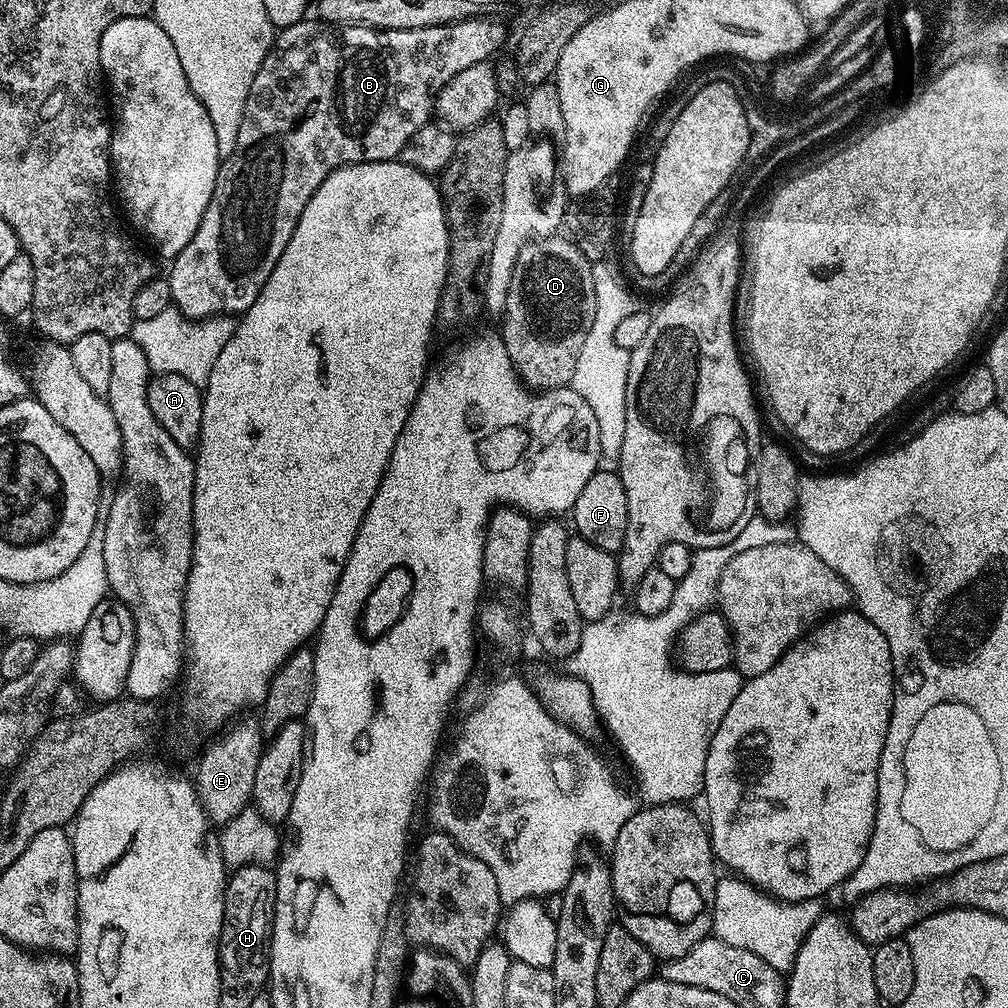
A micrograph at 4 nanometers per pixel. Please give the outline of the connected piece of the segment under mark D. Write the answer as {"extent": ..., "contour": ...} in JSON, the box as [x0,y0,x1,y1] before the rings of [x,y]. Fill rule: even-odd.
{"extent":[498,234,596,393],"contour":[[[549,234],[531,240],[526,246],[522,246],[522,252],[518,254],[518,262],[514,262],[514,274],[510,278],[510,290],[506,294],[506,306],[502,313],[504,325],[498,329],[498,332],[506,346],[506,354],[510,354],[510,362],[516,367],[516,373],[533,390],[548,393],[551,388],[567,388],[574,378],[574,366],[578,363],[582,342],[586,342],[586,334],[590,334],[590,322],[594,322],[594,314],[596,313],[596,295],[594,294],[596,276],[594,271],[592,272],[591,262],[584,256],[587,256],[585,249],[578,247],[575,240],[564,234]]]}

